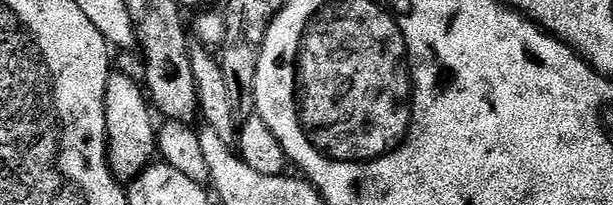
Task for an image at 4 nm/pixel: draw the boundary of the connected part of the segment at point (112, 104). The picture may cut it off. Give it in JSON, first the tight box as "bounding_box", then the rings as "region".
{"bounding_box":[105,73,157,180],"region":[[[110,73],[105,89],[105,132],[109,165],[118,179],[132,180],[154,161],[157,136],[152,117],[146,91],[139,85],[138,79],[136,82],[125,74]]]}

